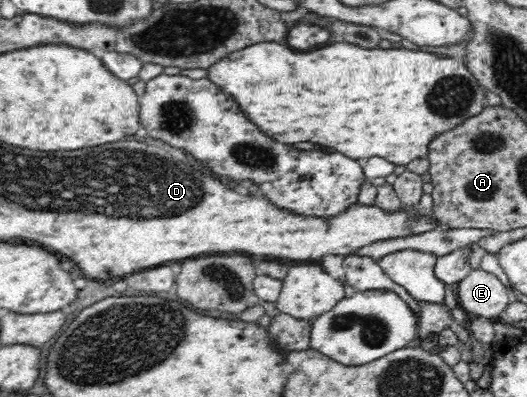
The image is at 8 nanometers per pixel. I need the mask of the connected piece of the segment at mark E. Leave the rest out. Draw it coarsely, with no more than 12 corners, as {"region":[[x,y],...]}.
{"region":[[483,269],[457,284],[461,312],[501,319],[508,288]]}

